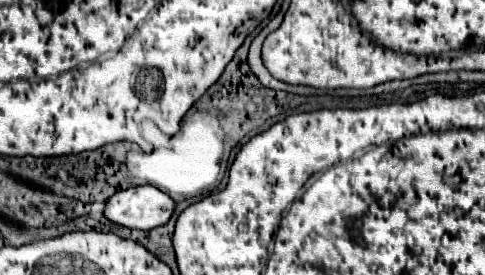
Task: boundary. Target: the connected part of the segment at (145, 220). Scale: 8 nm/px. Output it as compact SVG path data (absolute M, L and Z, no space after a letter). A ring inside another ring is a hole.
M134 186L116 192L104 204L104 216L108 220L132 230L152 230L162 226L170 220L172 210L172 198L154 186Z

